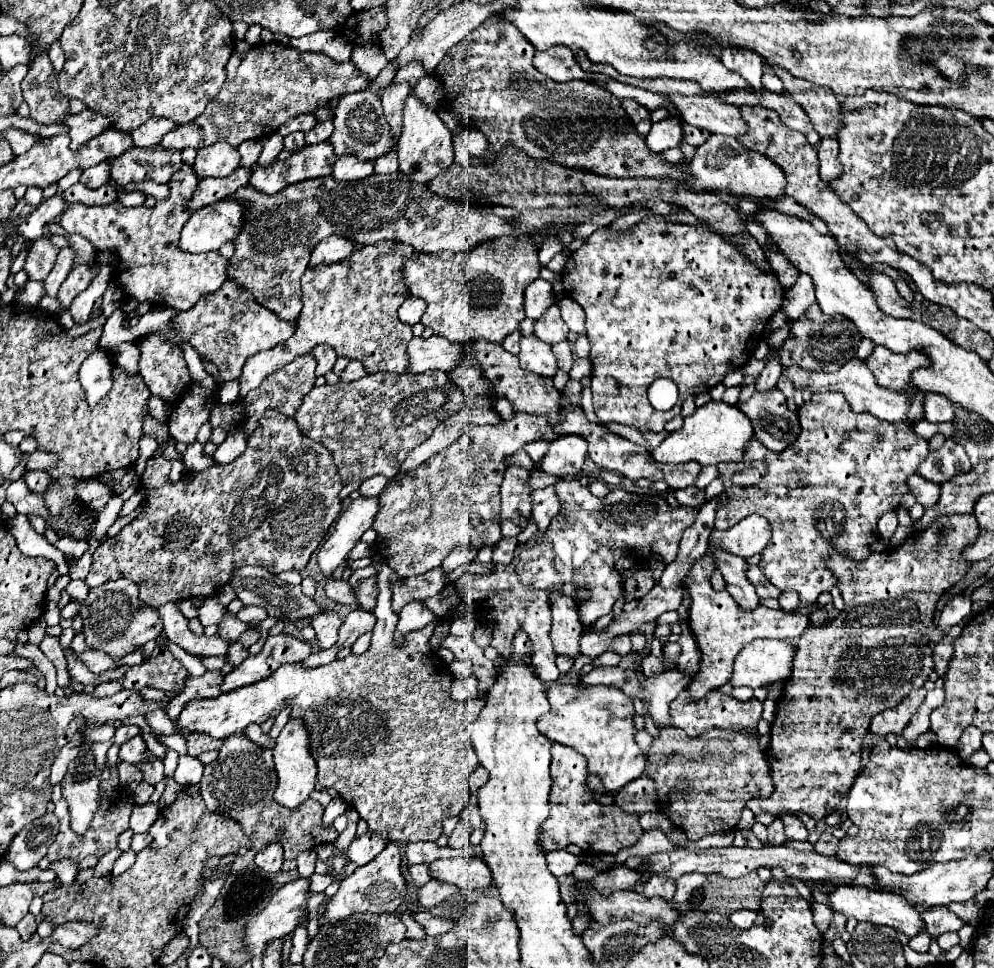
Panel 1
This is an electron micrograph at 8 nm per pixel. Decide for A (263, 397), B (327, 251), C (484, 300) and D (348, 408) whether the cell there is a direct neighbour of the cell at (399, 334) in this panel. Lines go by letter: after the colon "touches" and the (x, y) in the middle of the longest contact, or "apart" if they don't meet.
A: touches (273, 372)
B: touches (333, 262)
C: touches (402, 273)
D: touches (387, 372)

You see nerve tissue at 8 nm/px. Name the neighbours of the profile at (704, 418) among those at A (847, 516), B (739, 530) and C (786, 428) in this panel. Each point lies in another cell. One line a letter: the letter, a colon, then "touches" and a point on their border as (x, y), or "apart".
A: touches (747, 444)
B: apart
C: touches (748, 419)

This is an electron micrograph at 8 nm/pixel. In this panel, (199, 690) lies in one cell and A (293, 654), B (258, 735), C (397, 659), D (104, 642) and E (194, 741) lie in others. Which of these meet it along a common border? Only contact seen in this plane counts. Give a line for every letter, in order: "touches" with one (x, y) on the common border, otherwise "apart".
A: touches (221, 683)
B: apart
C: touches (192, 700)
D: apart
E: apart

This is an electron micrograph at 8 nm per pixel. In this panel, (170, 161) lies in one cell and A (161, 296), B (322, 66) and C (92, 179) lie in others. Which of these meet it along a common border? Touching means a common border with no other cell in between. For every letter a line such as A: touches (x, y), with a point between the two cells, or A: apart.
A: touches (174, 173)
B: touches (169, 148)
C: touches (111, 171)

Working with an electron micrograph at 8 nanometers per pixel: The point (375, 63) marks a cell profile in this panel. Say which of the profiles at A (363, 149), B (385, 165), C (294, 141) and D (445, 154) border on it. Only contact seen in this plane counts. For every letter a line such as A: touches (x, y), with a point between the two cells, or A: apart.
A: touches (381, 70)
B: apart
C: apart
D: apart

